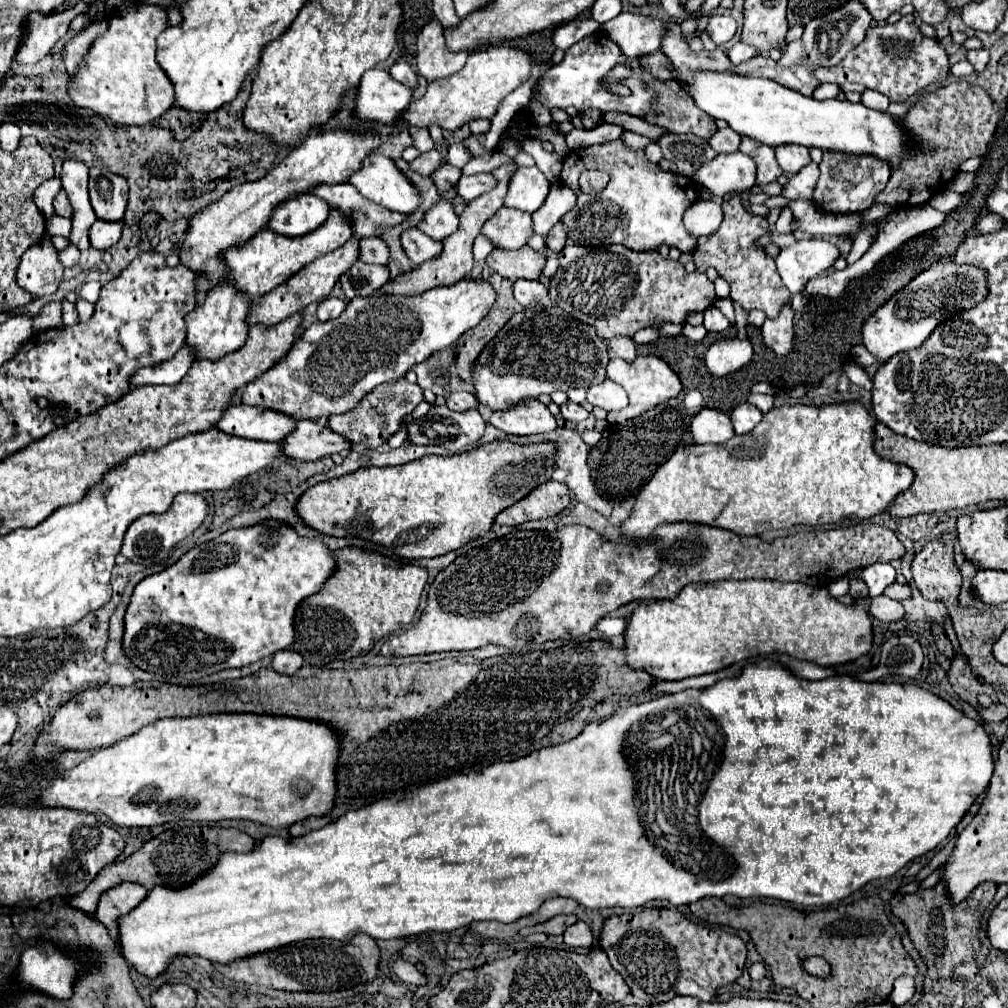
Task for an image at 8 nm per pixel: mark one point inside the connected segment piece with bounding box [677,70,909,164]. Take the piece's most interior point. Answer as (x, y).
(762, 109)

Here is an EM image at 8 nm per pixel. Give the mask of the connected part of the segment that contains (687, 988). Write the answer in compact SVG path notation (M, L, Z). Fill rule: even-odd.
M645 908L643 912L611 916L603 922L599 944L607 952L611 966L623 976L631 994L647 1004L659 1004L673 1000L675 996L693 996L697 1000L711 1000L719 986L725 986L737 980L743 974L747 948L745 942L737 934L729 934L723 930L709 930L687 920L679 910L667 908Z

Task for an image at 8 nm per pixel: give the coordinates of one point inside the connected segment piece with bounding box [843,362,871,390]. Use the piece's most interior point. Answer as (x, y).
(854, 373)

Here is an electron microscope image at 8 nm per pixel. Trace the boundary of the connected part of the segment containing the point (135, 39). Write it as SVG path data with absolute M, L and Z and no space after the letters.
M135 4L115 12L109 18L107 32L95 38L77 72L71 74L67 90L71 102L123 126L141 126L167 112L173 102L171 82L155 62L155 38L165 28L167 16L159 6Z

